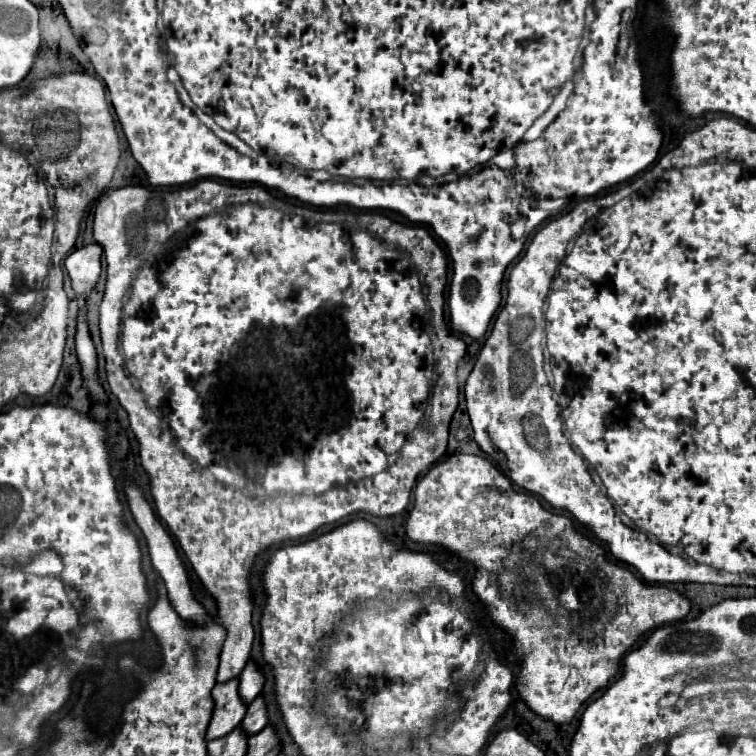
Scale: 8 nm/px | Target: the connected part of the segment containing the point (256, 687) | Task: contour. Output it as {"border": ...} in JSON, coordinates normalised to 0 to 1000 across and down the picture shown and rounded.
{"border":[[[327,877],[327,882],[316,893],[316,922],[321,925],[324,933],[329,933],[343,919],[345,909],[348,909],[348,901],[351,898],[343,890],[343,885],[335,877]]]}

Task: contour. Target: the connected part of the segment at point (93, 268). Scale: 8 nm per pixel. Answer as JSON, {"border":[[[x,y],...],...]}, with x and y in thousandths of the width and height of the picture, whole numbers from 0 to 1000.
{"border":[[[128,321],[104,327],[86,343],[86,356],[94,369],[94,380],[102,393],[115,390],[131,372],[134,364],[134,327]]]}

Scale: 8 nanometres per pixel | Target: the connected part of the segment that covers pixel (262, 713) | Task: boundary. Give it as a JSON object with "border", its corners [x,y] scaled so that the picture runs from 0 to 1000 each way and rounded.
{"border":[[[340,922],[324,943],[324,951],[319,954],[319,964],[324,967],[324,972],[337,972],[343,970],[348,962],[353,959],[353,938],[351,938],[351,927],[348,922]]]}

